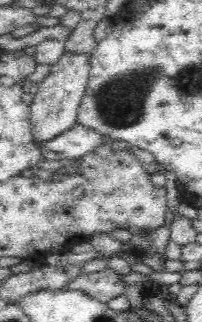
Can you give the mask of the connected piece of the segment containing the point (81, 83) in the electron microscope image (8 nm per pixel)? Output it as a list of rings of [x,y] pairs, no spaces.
[[[66,52],[50,67],[50,74],[42,80],[39,88],[33,91],[34,99],[29,106],[30,133],[40,150],[47,142],[65,134],[66,130],[78,123],[78,109],[89,84],[89,70],[90,63],[86,57]]]

